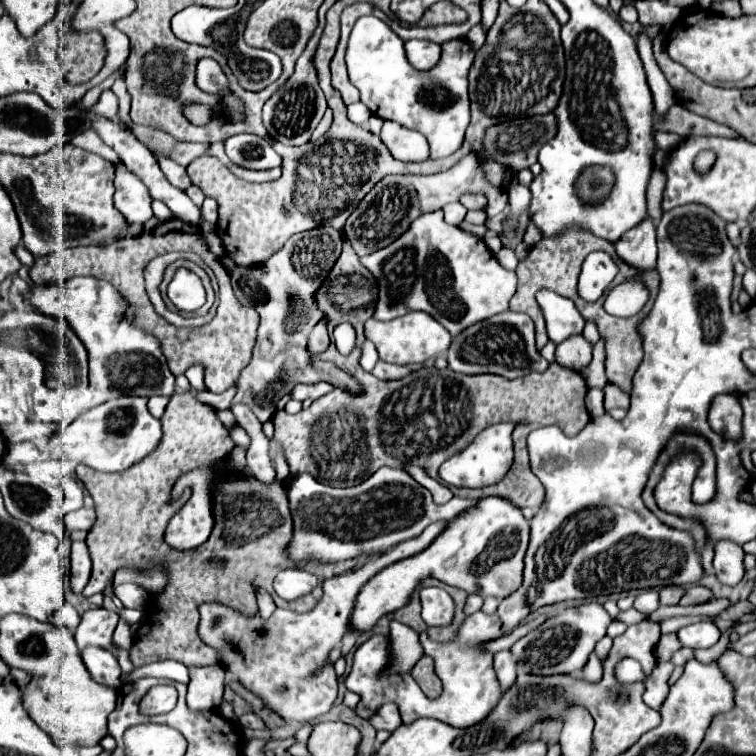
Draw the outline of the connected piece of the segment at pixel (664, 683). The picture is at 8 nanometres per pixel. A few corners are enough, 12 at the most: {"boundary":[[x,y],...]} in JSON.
{"boundary":[[658,663],[644,679],[644,703],[658,709],[668,695],[672,663]]}

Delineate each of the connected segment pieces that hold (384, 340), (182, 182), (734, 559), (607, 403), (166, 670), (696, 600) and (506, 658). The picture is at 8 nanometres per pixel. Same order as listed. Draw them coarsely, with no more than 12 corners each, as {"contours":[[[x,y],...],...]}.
{"contours":[[[430,315],[368,319],[380,361],[424,363],[446,355],[450,333]],[[158,157],[164,175],[176,187],[188,187],[186,169],[172,159]],[[720,541],[714,555],[716,579],[736,585],[744,575],[744,551]],[[614,383],[604,387],[604,409],[630,405],[630,395]],[[154,661],[122,675],[124,681],[140,677],[188,683],[188,667],[176,661]],[[690,587],[680,599],[682,607],[702,605],[714,597],[712,589]],[[510,651],[494,655],[494,671],[502,693],[516,683]]]}

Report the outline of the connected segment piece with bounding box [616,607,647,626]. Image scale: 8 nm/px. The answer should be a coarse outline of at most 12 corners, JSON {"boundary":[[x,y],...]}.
{"boundary":[[633,607],[621,611],[616,619],[630,626],[647,616]]}

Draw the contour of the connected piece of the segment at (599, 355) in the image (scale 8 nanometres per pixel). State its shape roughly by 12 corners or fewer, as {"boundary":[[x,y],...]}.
{"boundary":[[604,337],[594,345],[592,361],[580,371],[588,387],[604,387]]}

